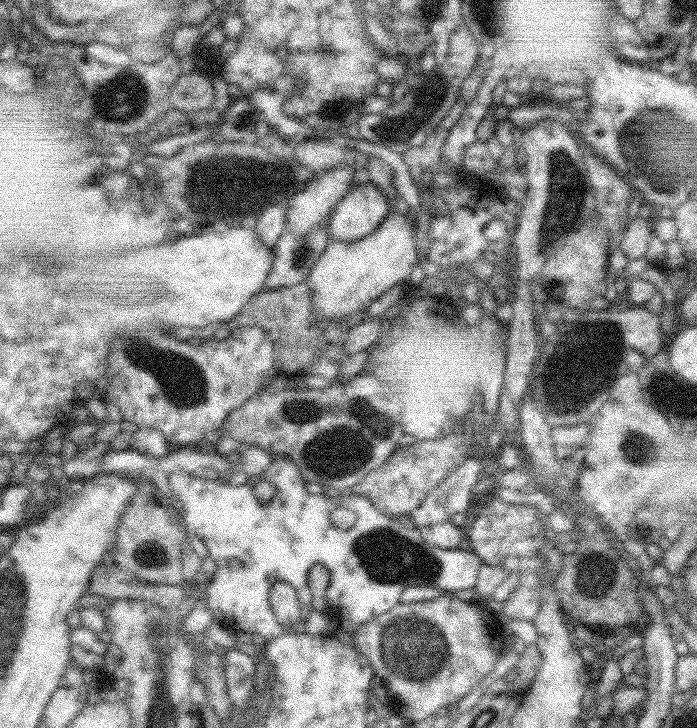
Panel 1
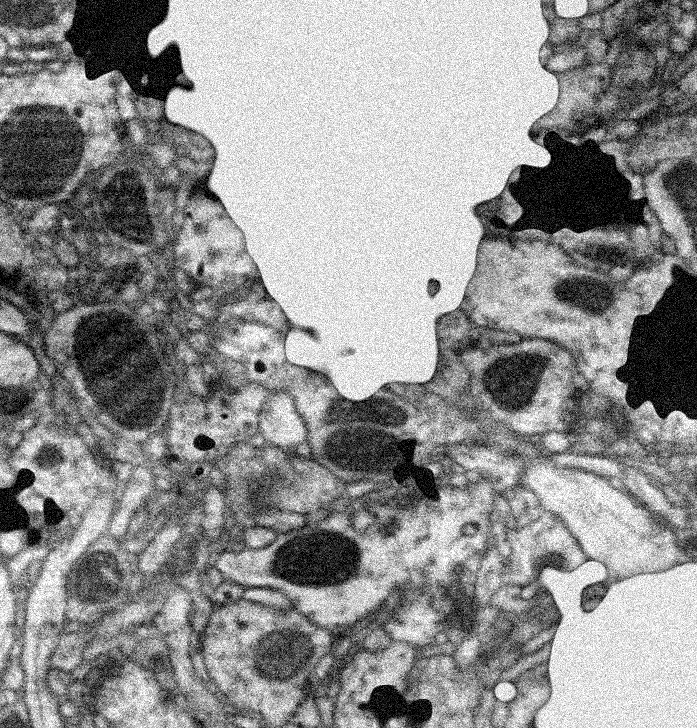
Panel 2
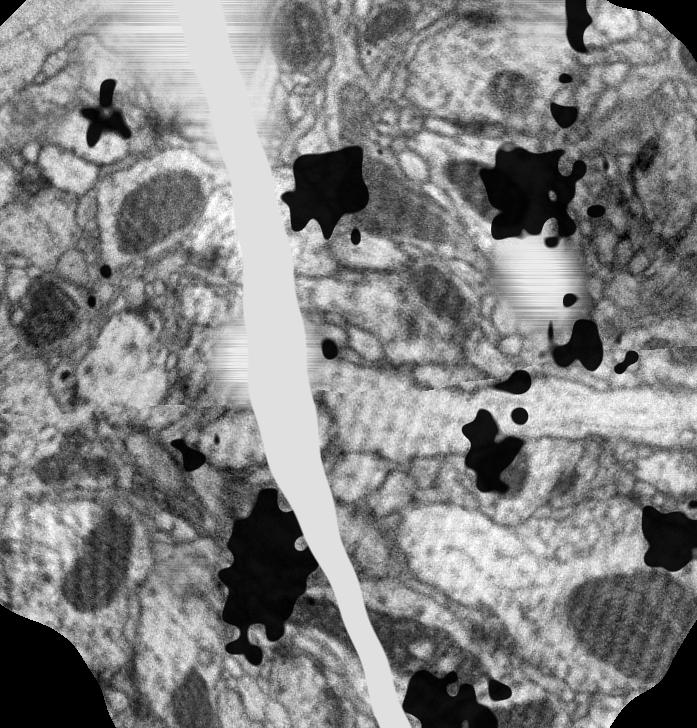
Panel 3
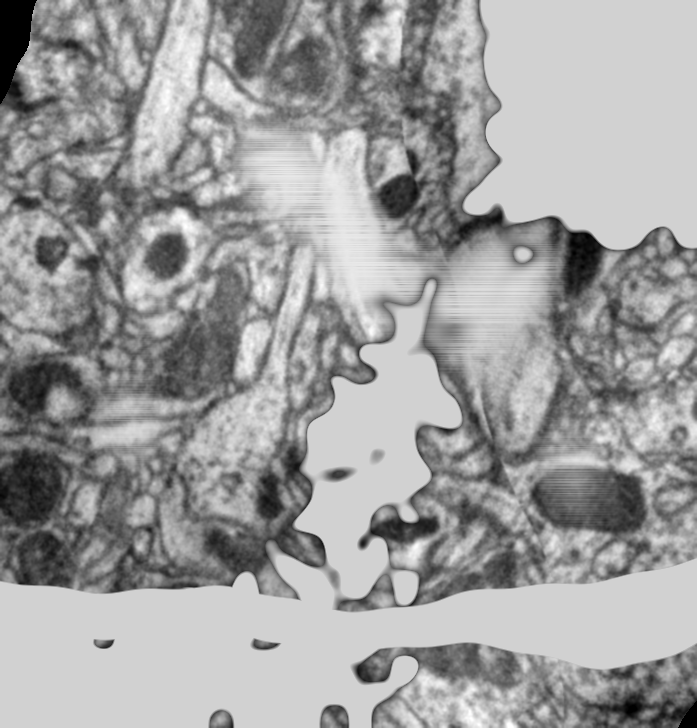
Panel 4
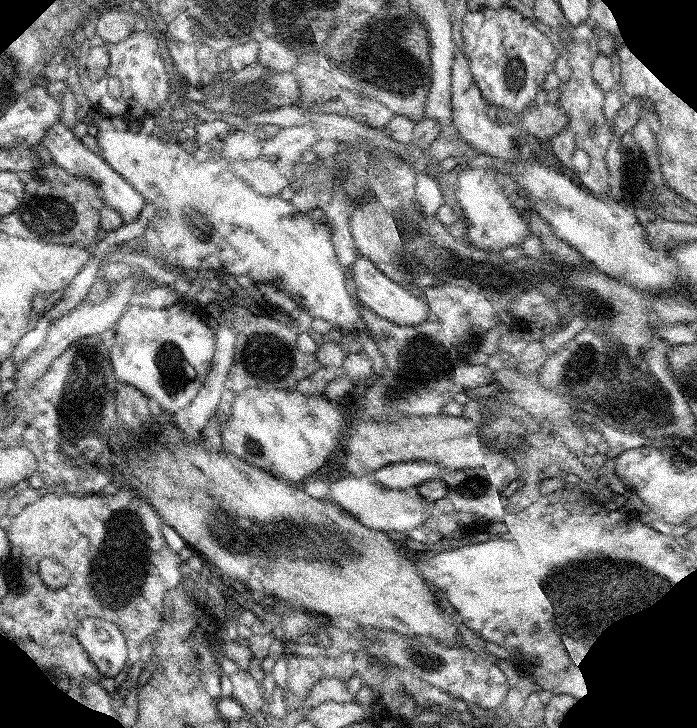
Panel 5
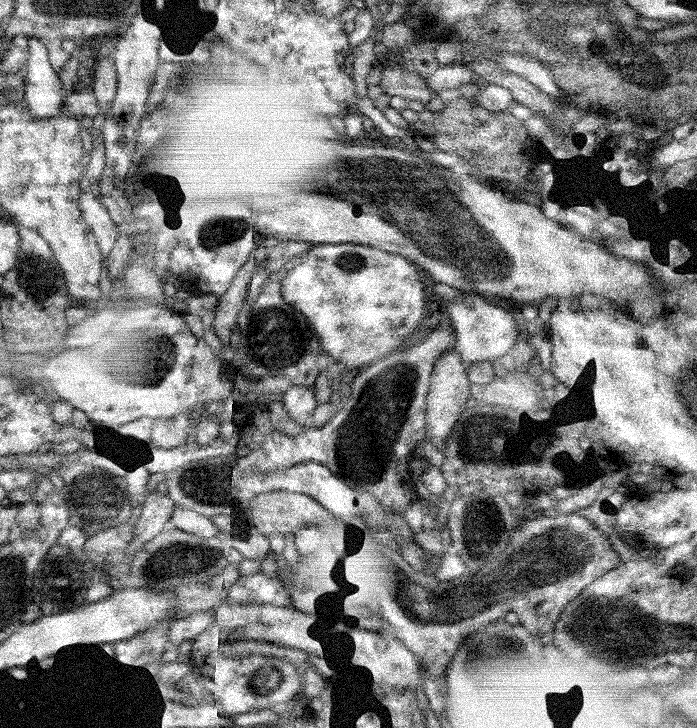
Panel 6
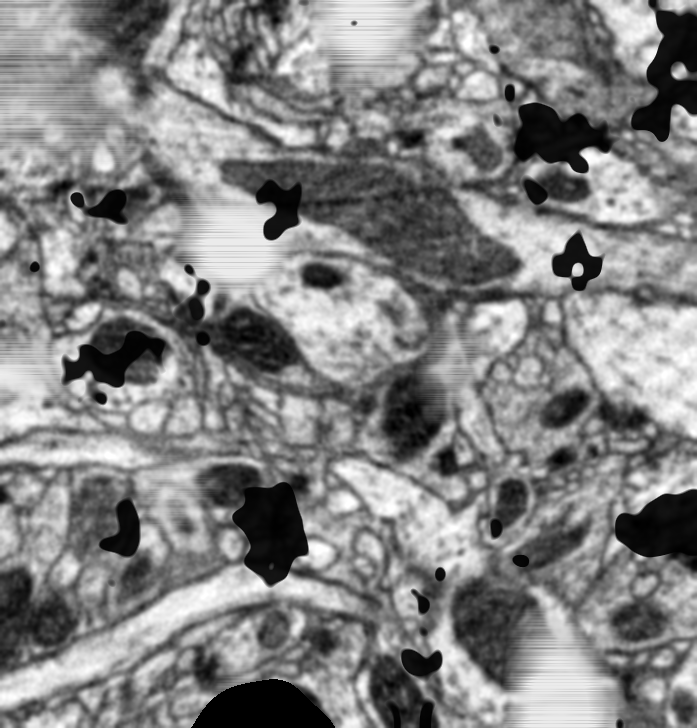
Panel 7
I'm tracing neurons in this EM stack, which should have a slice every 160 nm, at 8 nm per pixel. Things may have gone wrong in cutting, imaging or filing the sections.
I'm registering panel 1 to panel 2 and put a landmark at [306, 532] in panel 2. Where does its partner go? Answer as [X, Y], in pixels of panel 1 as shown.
[390, 532]

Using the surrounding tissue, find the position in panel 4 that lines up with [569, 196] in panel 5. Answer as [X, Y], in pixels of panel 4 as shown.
[130, 182]

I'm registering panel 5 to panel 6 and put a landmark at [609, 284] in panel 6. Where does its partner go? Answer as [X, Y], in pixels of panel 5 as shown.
[476, 635]

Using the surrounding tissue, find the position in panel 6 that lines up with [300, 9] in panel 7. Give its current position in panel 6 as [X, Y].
[301, 3]

